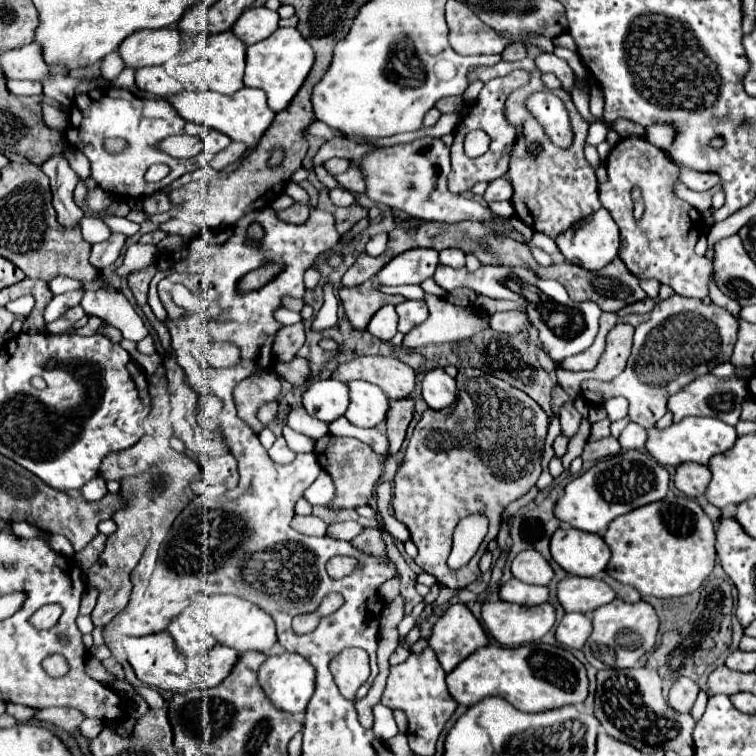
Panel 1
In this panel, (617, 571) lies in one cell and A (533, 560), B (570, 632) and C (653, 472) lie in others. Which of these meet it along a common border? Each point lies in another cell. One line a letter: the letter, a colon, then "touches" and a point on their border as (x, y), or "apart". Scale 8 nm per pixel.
A: apart
B: apart
C: touches (634, 509)

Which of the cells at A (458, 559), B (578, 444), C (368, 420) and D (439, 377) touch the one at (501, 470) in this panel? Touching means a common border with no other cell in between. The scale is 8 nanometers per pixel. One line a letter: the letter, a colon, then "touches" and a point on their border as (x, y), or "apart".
A: touches (479, 545)
B: apart
C: apart
D: touches (451, 403)

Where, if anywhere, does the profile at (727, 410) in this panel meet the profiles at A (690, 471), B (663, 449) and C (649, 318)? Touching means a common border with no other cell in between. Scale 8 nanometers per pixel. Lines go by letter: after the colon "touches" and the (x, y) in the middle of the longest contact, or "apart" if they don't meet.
A: apart
B: touches (706, 416)
C: touches (684, 386)

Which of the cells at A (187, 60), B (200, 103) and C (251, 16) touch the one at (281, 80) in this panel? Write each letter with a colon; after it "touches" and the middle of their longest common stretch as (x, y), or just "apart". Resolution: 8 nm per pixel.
A: touches (244, 66)
B: touches (265, 96)
C: touches (264, 38)

